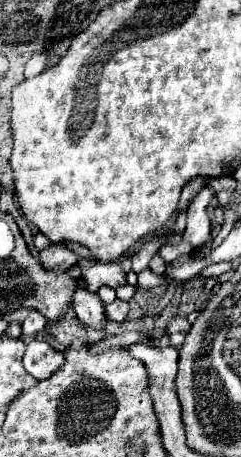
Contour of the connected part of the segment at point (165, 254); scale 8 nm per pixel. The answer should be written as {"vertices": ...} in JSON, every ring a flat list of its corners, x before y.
{"vertices":[[204,187,194,201,188,207,188,223,182,233,182,239,178,243,166,243,160,247,160,257,166,263,172,263,180,255,190,255,200,249,210,239,210,223,208,223,208,211,206,207,212,201,212,193]]}

